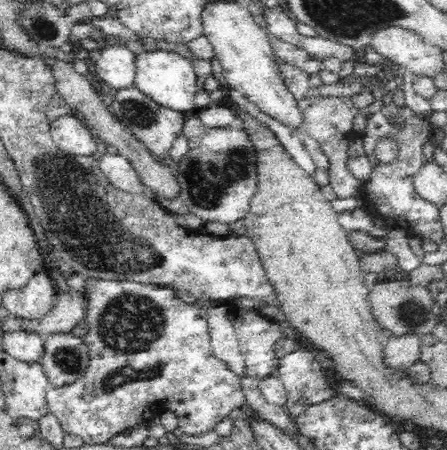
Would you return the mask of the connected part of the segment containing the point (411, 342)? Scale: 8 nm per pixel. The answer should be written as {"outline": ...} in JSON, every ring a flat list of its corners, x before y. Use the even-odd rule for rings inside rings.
{"outline":[[414,334,387,339,388,343,383,349,385,366,389,370,407,371,415,362,419,362,422,339]]}

